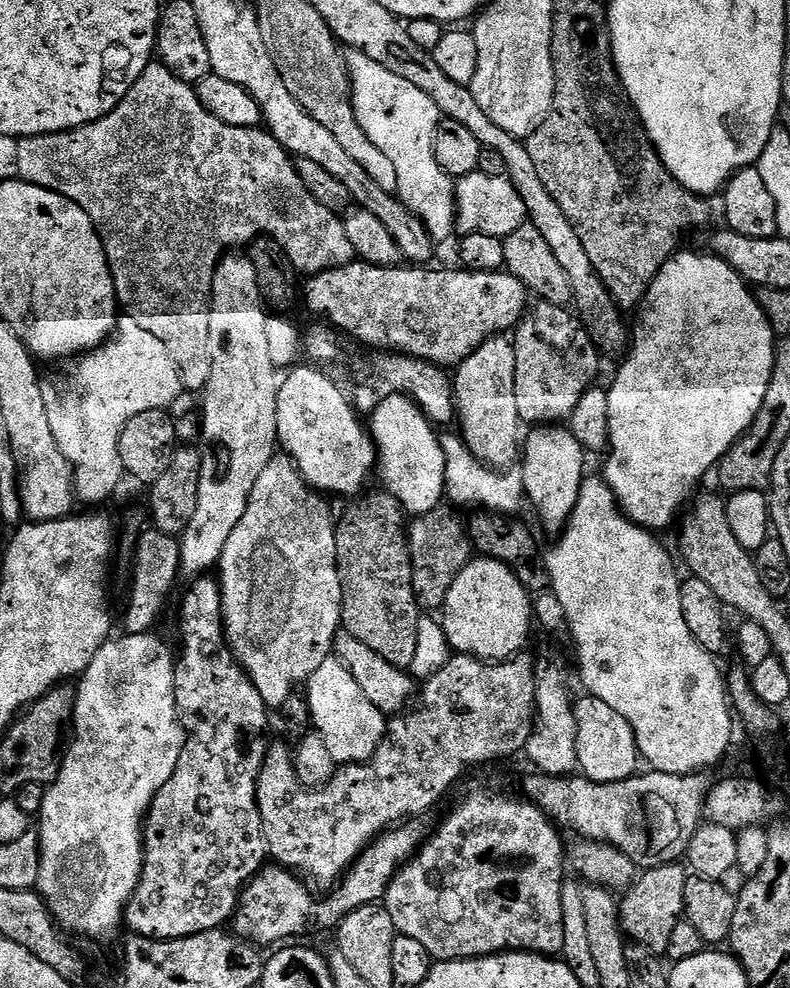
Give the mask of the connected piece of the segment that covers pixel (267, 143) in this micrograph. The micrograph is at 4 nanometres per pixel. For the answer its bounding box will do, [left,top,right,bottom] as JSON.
[18,62,357,394]

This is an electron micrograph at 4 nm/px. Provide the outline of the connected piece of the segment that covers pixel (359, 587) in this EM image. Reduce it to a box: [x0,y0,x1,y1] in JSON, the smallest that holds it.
[336,490,422,670]

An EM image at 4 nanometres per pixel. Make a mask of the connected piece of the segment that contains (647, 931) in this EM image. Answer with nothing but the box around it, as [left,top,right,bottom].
[620,863,689,954]

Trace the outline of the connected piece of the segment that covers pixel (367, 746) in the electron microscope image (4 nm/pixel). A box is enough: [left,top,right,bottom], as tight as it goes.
[306,658,388,766]

